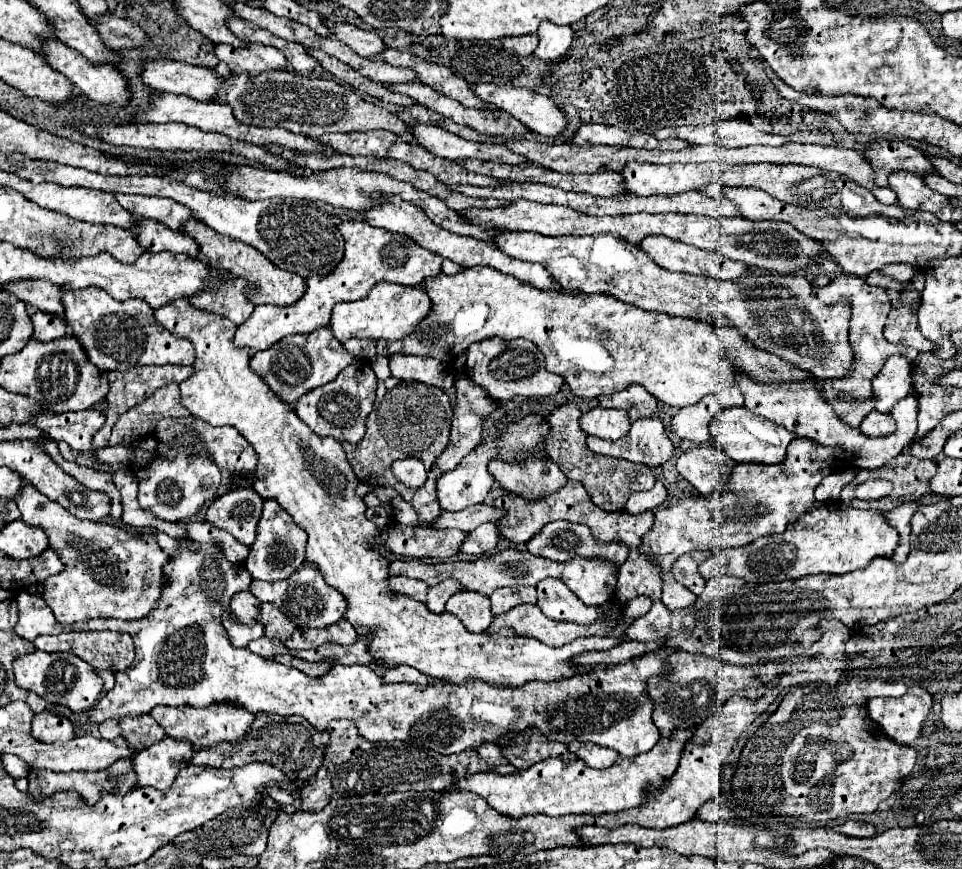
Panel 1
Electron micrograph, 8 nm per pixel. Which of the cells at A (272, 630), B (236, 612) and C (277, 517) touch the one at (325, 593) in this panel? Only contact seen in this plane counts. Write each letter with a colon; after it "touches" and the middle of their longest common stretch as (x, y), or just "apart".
A: touches (281, 611)
B: touches (255, 596)
C: touches (281, 578)

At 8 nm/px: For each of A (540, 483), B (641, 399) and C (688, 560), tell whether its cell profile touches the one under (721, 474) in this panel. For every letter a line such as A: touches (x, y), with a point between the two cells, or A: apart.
A: apart
B: apart
C: apart

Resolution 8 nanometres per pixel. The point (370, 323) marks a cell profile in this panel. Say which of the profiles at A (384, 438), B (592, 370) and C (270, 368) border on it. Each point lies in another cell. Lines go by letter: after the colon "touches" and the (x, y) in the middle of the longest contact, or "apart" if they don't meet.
A: apart
B: touches (396, 340)
C: touches (334, 335)

